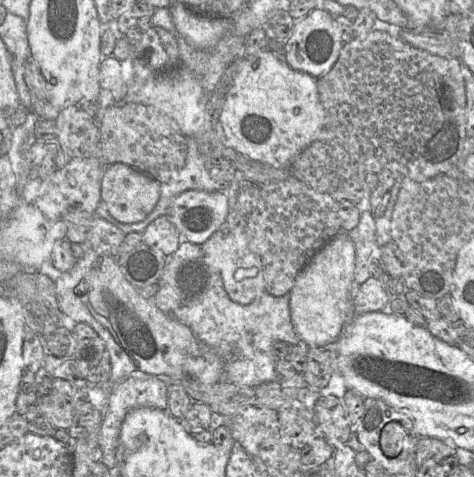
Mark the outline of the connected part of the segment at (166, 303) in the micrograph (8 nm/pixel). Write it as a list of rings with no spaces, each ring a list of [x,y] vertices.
[[[226,222],[205,243],[183,241],[167,259],[159,279],[159,290],[153,301],[167,315],[188,326],[199,342],[214,351],[223,363],[224,380],[240,386],[257,386],[280,379],[275,365],[274,343],[298,344],[295,349],[308,349],[298,336],[290,312],[290,293],[273,296],[262,293],[253,302],[241,305],[227,294],[217,259],[228,228]]]

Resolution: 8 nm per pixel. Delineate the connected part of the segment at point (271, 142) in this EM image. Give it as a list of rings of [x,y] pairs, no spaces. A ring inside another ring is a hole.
[[[270,51],[246,55],[236,63],[237,72],[233,76],[218,119],[229,146],[253,161],[276,168],[289,168],[294,158],[325,127],[325,110],[319,99],[317,79],[292,69],[286,62],[285,55],[275,55]]]

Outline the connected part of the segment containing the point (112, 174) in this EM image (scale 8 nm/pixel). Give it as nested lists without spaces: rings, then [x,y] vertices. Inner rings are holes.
[[[122,163],[105,167],[101,179],[101,200],[110,215],[120,223],[135,224],[145,220],[160,198],[160,183],[147,174]]]

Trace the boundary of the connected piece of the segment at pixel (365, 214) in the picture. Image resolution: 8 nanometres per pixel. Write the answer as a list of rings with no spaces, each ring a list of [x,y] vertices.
[[[370,194],[356,204],[361,216],[358,225],[347,232],[355,246],[354,283],[362,284],[372,276],[372,264],[380,266],[382,250],[376,237],[376,218],[370,204]]]

